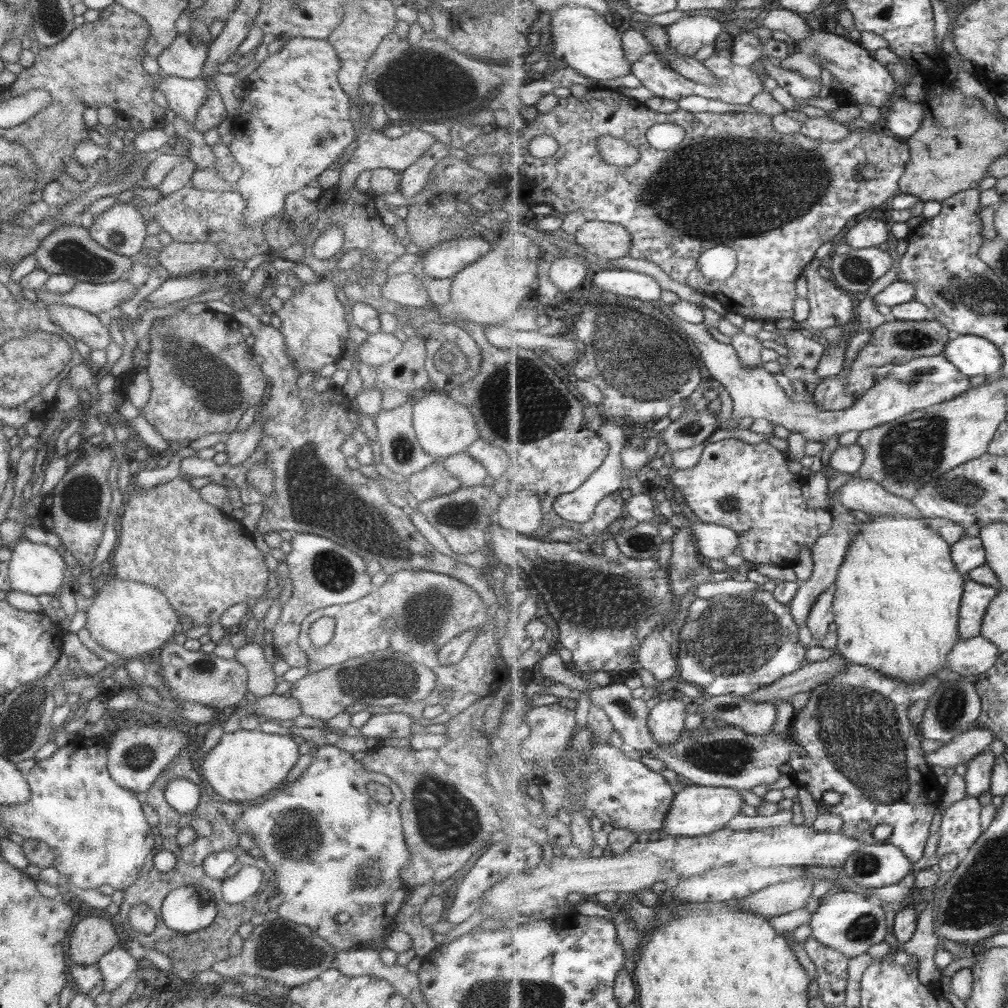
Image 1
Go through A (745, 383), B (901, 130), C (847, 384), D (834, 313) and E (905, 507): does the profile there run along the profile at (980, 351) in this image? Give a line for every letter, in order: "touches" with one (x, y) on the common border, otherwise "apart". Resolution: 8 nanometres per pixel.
A: touches (955, 365)
B: apart
C: touches (946, 343)
D: apart
E: apart

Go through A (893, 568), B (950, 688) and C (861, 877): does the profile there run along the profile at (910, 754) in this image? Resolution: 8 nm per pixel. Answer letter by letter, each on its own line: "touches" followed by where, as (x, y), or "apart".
A: touches (891, 675)
B: touches (926, 709)
C: touches (894, 845)

